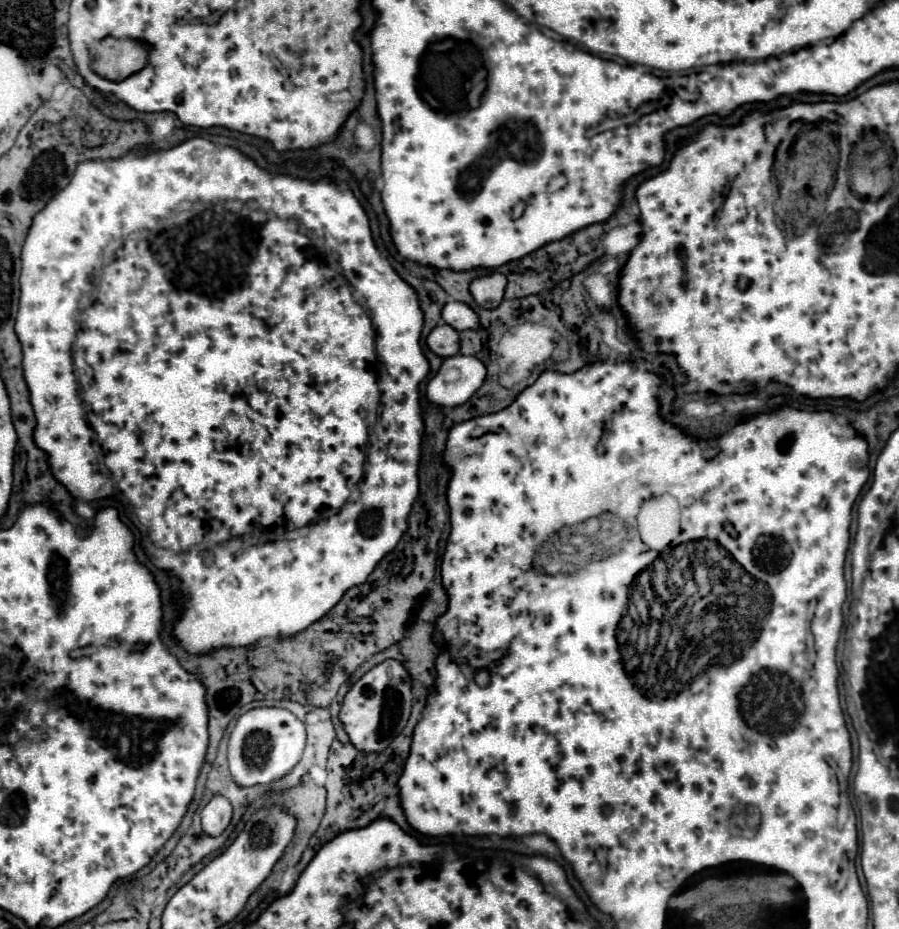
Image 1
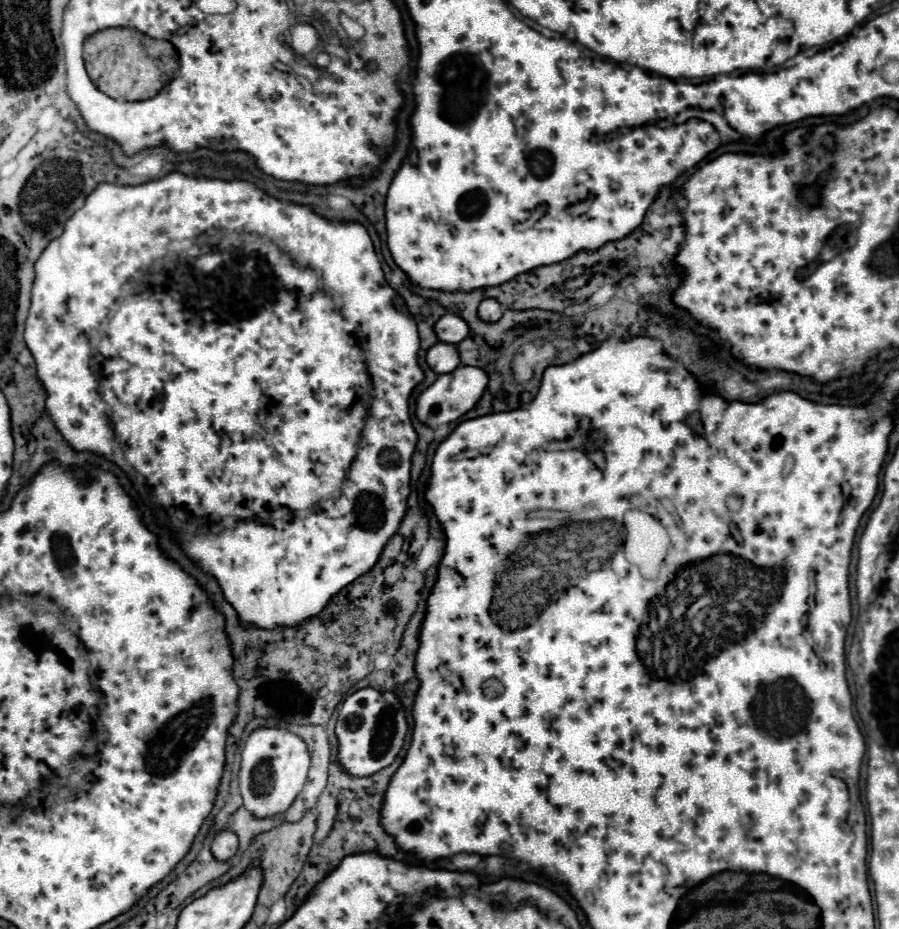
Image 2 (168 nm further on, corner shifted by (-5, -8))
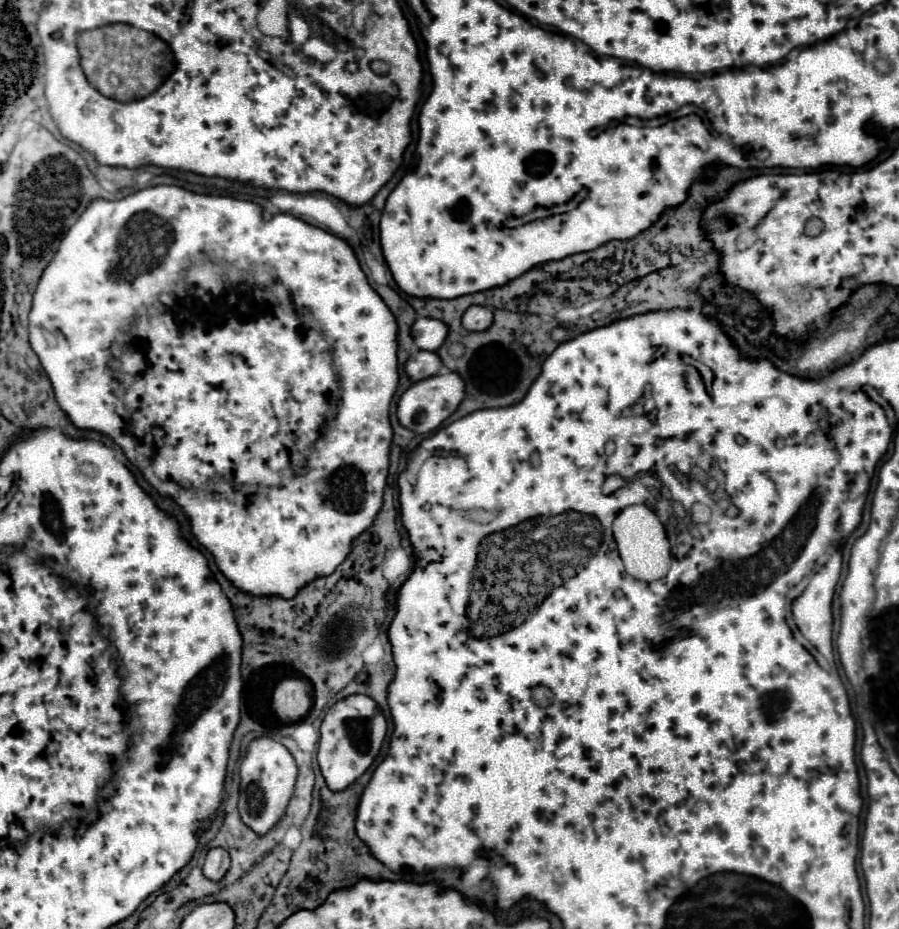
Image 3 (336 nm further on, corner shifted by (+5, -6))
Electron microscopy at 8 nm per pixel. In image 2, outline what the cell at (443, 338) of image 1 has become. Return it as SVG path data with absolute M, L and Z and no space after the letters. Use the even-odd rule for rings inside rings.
M438 341L436 345L428 349L426 363L436 375L442 375L442 373L450 373L452 369L456 369L460 365L460 359L458 359L458 351L454 345Z

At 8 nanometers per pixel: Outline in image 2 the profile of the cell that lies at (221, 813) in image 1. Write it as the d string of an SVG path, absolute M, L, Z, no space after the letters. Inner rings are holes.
M222 831L212 843L212 855L218 861L228 861L238 853L238 837L232 831Z

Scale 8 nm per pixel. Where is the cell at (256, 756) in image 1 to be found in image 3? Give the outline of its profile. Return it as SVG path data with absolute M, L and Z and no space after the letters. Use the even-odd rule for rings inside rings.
M258 737L252 739L250 745L246 747L244 759L240 763L240 801L238 801L238 811L242 821L252 829L258 831L258 835L264 835L270 831L280 817L286 811L286 805L290 801L290 795L294 791L296 783L296 763L290 751L270 739L270 737Z

